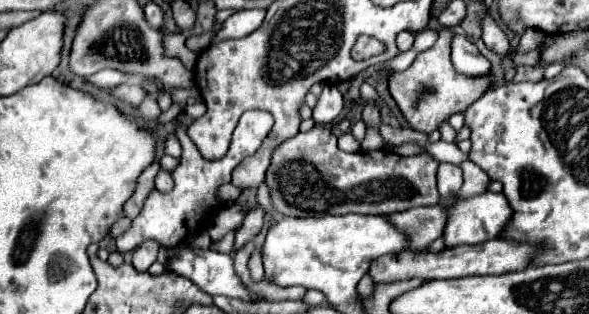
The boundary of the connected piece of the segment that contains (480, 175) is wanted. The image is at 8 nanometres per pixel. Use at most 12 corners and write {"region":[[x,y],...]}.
{"region":[[473,162],[461,164],[459,198],[487,192],[491,178]]}

